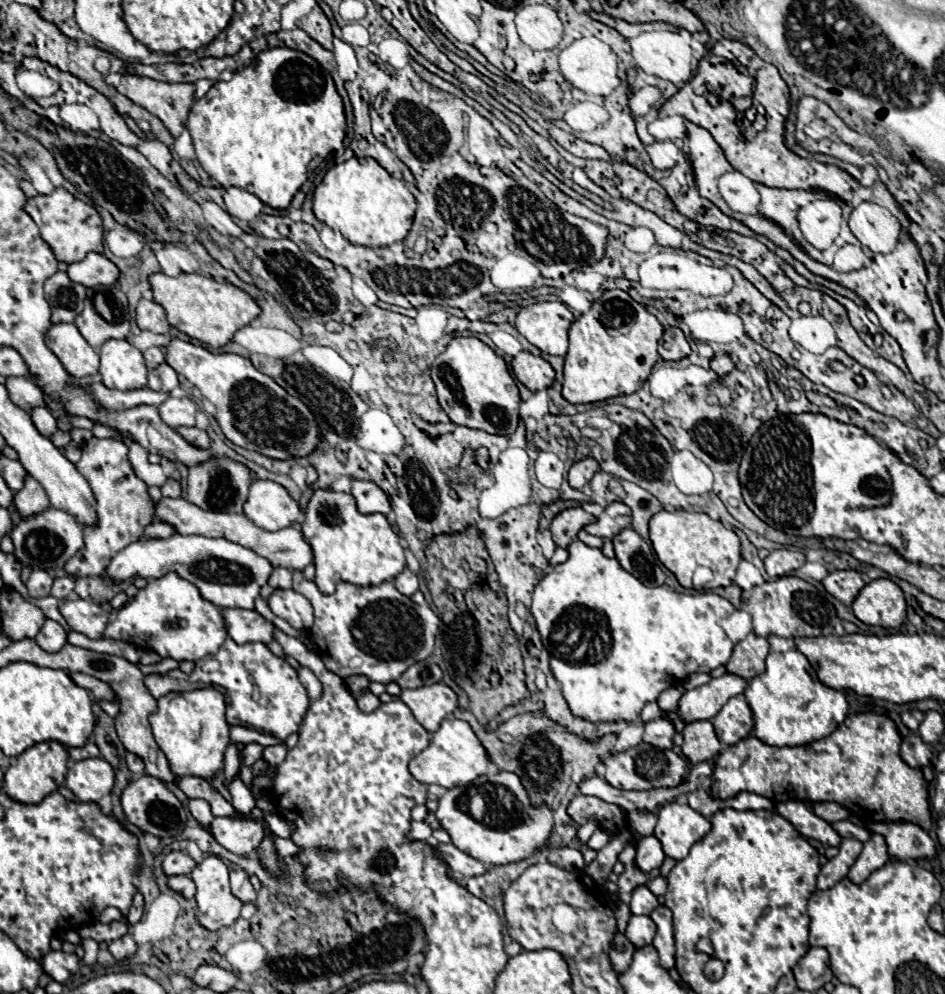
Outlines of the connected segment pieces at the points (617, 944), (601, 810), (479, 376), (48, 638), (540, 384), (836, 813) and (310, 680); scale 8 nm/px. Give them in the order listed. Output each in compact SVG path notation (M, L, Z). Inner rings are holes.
M616 933L612 949L610 949L610 961L612 961L612 967L616 973L624 973L630 967L634 951L636 951L636 947L626 939L626 935Z
M590 795L572 797L566 813L578 825L584 825L588 821L596 821L598 827L610 835L618 835L630 827L628 815L622 807L606 803L598 797L590 797Z
M454 337L446 351L434 359L432 381L438 391L440 407L456 425L482 429L496 435L510 435L516 431L520 421L520 393L516 381L512 379L506 361L478 337Z
M46 619L42 629L38 631L38 635L34 637L34 641L44 649L44 651L60 651L68 639L66 639L66 631L62 629L60 623Z
M522 351L514 357L512 371L514 371L516 379L522 385L526 385L530 391L544 391L544 389L552 387L552 383L556 379L552 365L548 361L544 361L542 357L536 357L528 351Z
M810 803L814 815L818 815L820 819L828 821L828 823L836 823L842 819L848 819L848 811L836 803Z
M300 667L298 677L300 677L300 683L304 685L304 689L312 701L322 695L322 683L318 681L318 677L308 667Z

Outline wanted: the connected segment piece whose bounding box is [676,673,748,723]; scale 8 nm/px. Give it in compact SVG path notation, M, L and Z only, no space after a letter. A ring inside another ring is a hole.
M726 673L722 677L714 677L706 685L700 685L696 689L686 691L680 701L678 701L678 717L684 723L694 723L702 719L714 719L716 713L724 707L724 703L734 697L744 693L746 689L746 679Z

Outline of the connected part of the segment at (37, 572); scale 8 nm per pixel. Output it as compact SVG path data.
M34 569L26 581L26 589L30 597L48 597L50 587L52 587L52 577L42 569Z

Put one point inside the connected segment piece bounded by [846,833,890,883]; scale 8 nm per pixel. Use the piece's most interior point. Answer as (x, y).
(874, 855)

